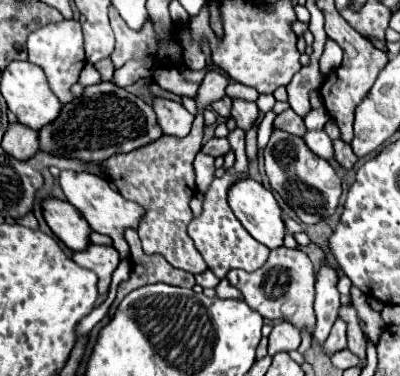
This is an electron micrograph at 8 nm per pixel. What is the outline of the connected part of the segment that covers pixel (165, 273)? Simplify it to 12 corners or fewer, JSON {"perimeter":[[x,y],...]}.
{"perimeter":[[126,230],[132,270],[108,308],[140,286],[164,282],[192,288],[194,276],[170,268],[162,256],[142,252],[136,230]]}

